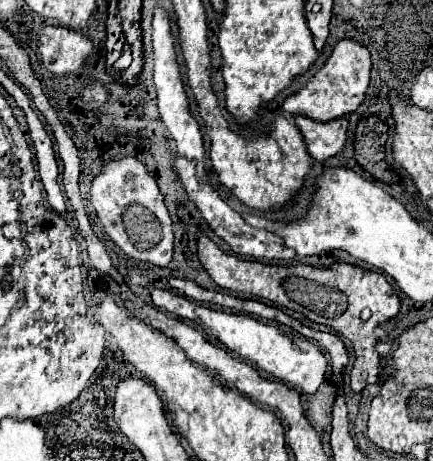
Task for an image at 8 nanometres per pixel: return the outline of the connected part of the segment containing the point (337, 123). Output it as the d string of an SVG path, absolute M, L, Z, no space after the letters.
M302 115L294 117L298 129L304 135L308 153L312 155L312 159L316 161L326 161L334 155L338 155L348 139L348 121L344 117L328 121L328 123L318 123L312 119L306 119Z

